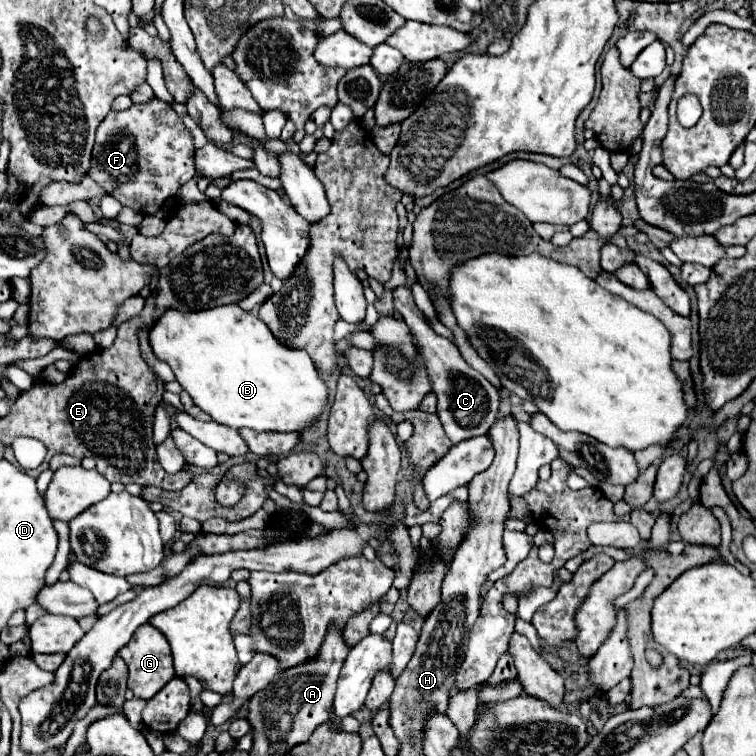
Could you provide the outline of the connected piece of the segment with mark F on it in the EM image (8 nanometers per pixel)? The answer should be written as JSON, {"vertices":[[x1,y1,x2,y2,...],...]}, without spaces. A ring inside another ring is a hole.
{"vertices":[[153,98,147,104,133,104,123,112,111,110,105,116,97,126,89,176,123,206,151,216,195,176,193,154,191,130,167,102]]}

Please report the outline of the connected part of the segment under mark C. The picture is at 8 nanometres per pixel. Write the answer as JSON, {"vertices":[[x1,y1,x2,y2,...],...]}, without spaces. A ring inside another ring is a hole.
{"vertices":[[399,286,393,290,393,304,395,304,395,310,403,316,405,324,411,328,415,346,425,360,431,390,437,394,437,416,439,416,449,440,453,444,457,444,463,438,487,434,487,430,493,426,495,414,499,410,499,390,461,358,457,346,451,340,439,336,425,322,425,316,415,306,413,294,407,286]]}

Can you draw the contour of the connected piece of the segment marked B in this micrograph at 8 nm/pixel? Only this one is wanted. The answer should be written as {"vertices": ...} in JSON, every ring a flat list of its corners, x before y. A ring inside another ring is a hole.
{"vertices":[[237,304,199,312,167,308,163,316,151,326,149,344,153,354,171,366,177,382,193,398,195,406,209,414,211,420,229,428,253,428,257,432,297,432,315,422,325,406,327,388,307,352,281,348,267,324]]}

